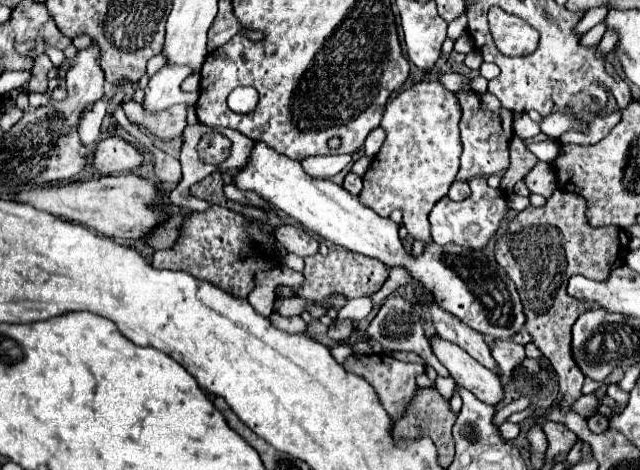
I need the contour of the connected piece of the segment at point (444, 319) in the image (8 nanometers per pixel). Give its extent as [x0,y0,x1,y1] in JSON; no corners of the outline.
[429,303,499,375]

